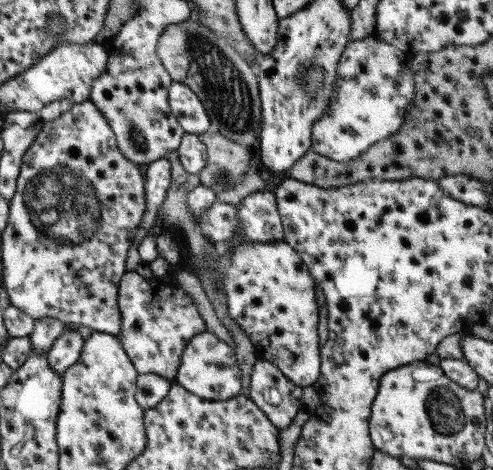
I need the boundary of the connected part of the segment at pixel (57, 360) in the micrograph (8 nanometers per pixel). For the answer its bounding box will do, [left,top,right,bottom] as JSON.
[46,331,83,375]

